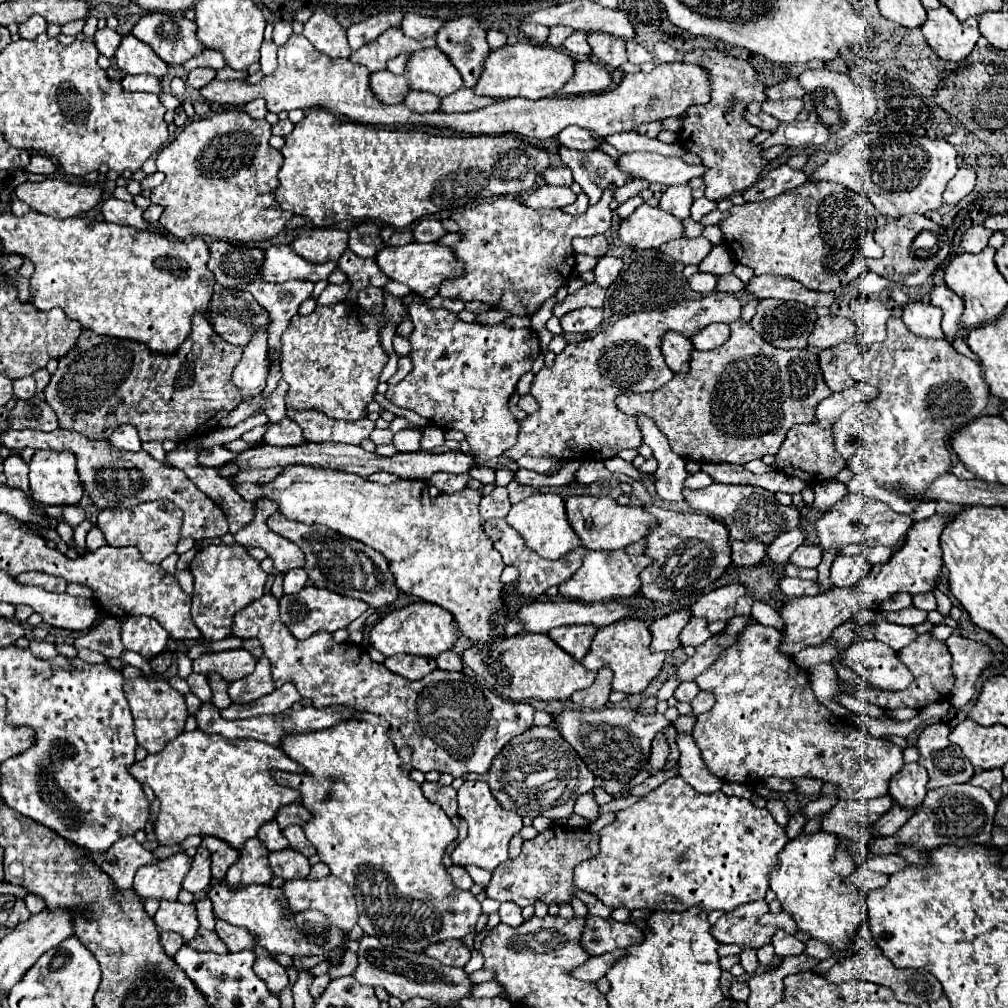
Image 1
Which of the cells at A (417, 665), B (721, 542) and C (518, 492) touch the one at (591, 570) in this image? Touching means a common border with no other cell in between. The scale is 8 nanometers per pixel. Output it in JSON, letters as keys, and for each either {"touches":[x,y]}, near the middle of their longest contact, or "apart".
{"A":"apart","B":{"touches":[644,569]},"C":"apart"}

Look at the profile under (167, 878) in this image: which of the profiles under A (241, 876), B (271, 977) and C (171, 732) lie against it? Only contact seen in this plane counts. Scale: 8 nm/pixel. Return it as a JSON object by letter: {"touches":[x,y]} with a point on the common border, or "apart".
{"A":"apart","B":"apart","C":"apart"}

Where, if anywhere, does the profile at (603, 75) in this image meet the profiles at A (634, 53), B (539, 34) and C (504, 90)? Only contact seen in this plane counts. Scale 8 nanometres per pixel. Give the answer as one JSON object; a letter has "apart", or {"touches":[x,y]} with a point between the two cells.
{"A":"apart","B":"apart","C":{"touches":[570,79]}}

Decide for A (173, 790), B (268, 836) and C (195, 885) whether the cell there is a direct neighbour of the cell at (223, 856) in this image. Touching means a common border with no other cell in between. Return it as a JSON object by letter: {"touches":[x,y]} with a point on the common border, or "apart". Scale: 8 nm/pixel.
{"A":{"touches":[223,841]},"B":"apart","C":{"touches":[210,858]}}

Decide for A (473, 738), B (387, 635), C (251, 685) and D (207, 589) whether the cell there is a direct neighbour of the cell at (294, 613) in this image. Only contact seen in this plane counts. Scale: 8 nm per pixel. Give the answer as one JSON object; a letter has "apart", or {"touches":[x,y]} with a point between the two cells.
{"A":{"touches":[289,628]},"B":"apart","C":"apart","D":"apart"}

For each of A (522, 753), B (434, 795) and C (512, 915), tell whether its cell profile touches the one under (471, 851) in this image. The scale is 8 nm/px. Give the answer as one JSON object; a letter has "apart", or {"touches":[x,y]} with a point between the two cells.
{"A":{"touches":[495,797]},"B":{"touches":[456,802]},"C":"apart"}

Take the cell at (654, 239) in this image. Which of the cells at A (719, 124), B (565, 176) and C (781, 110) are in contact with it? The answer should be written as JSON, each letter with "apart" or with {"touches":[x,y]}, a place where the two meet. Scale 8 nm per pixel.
{"A":"apart","B":"apart","C":"apart"}

